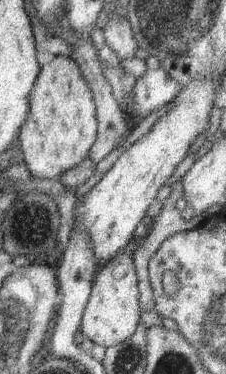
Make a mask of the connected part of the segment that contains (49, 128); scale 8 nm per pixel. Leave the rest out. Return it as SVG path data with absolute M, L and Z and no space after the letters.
M57 55L41 58L39 68L30 93L30 113L22 129L19 129L17 144L21 146L23 161L34 178L61 179L61 175L67 169L89 157L90 148L97 138L96 108L91 89L71 57Z

